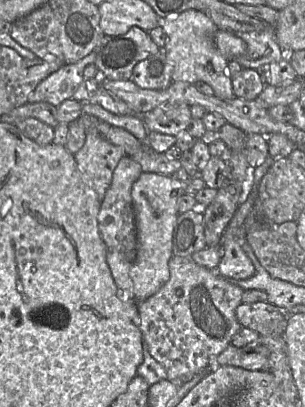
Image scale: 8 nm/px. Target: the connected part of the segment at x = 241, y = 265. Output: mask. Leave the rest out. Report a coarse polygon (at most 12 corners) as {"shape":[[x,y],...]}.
{"shape":[[221,239],[217,272],[226,279],[252,277],[255,267],[239,239]]}

